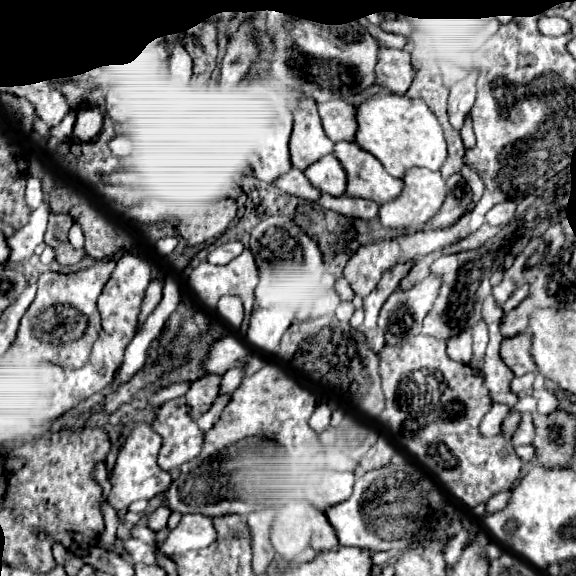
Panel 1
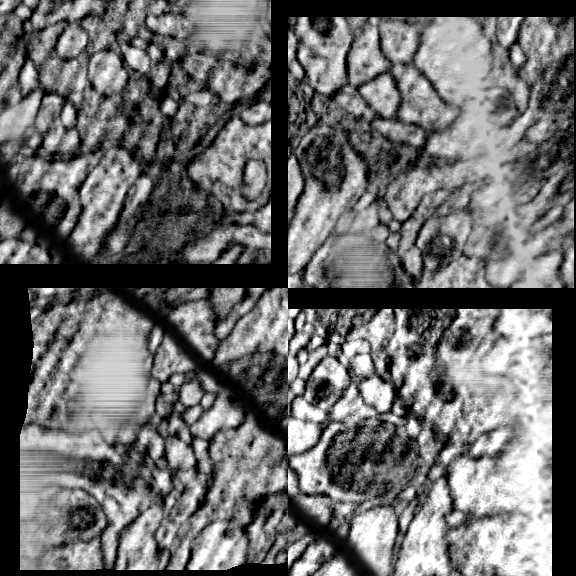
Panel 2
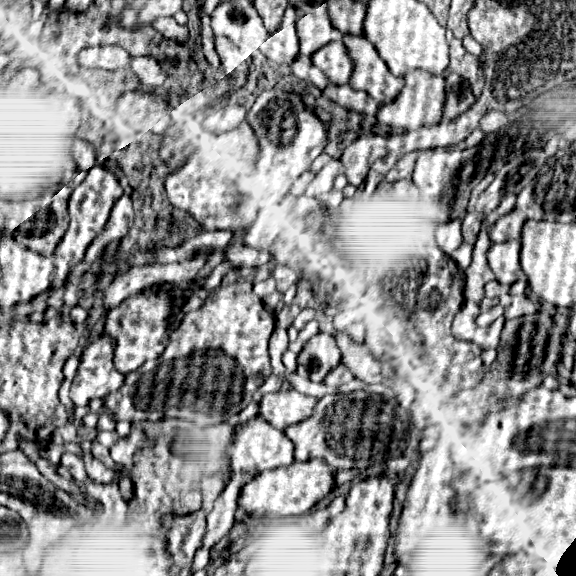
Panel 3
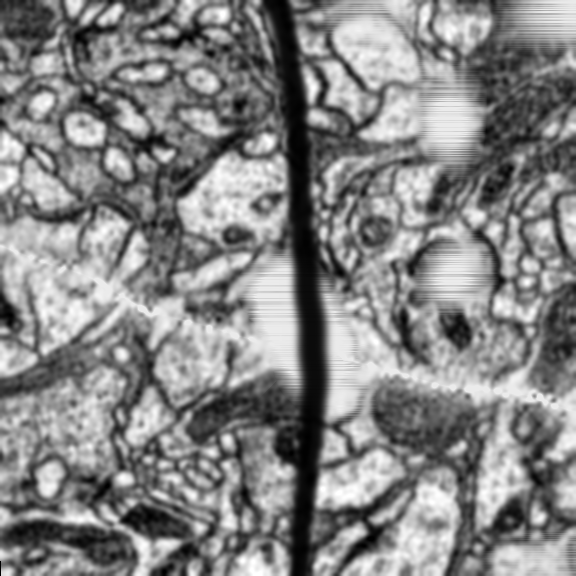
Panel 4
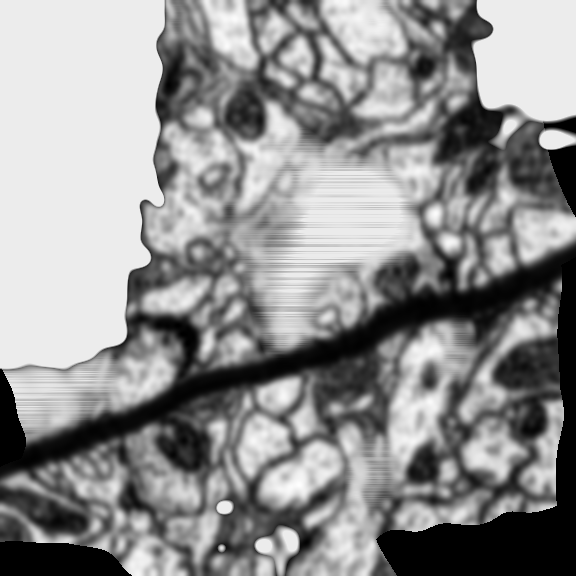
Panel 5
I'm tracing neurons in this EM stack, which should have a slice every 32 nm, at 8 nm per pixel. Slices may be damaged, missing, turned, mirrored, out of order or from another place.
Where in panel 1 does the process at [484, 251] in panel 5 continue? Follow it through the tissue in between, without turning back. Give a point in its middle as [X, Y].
[516, 351]

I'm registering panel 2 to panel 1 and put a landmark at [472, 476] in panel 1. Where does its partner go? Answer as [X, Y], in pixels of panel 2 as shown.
[468, 412]

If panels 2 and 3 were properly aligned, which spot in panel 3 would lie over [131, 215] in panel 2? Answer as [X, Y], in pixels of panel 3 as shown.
[116, 229]

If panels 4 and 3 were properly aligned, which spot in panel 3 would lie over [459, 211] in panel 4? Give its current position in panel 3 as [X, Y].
[473, 206]

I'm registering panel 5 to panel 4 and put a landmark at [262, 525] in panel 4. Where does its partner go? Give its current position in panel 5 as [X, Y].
[151, 529]

